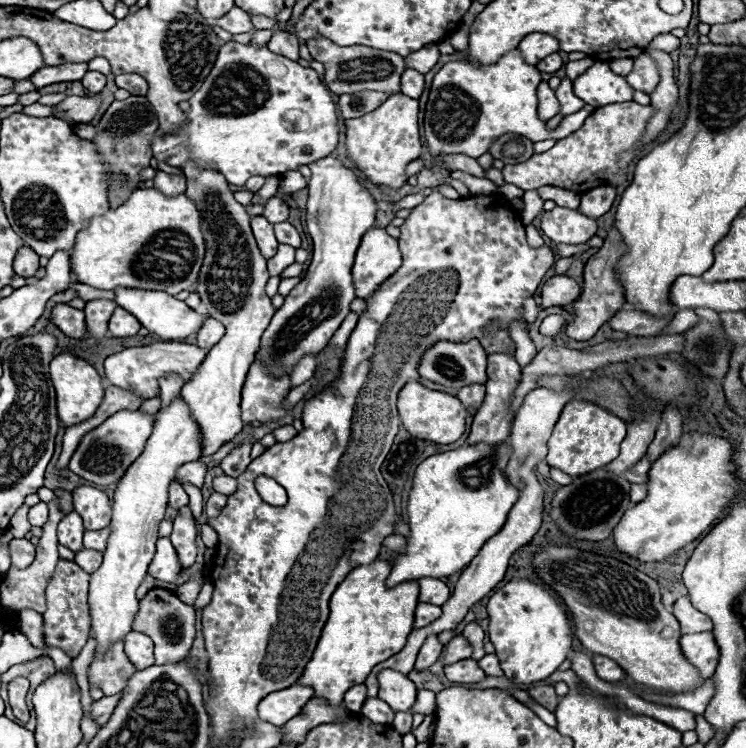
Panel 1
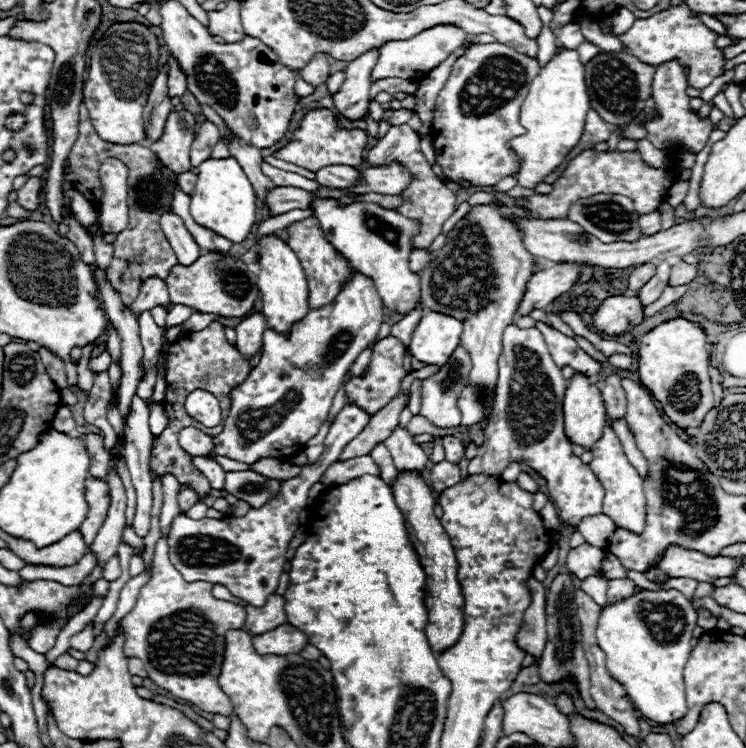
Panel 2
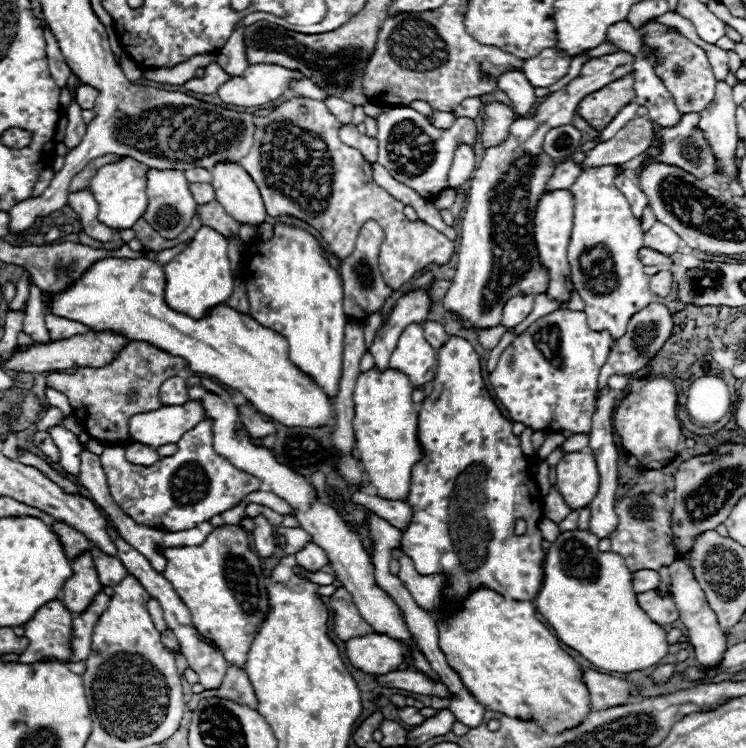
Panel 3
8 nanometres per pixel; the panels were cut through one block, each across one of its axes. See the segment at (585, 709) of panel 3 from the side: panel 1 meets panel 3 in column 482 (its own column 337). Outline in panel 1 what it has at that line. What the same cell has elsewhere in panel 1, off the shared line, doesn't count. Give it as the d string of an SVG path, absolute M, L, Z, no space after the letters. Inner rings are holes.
M386 560L360 566L346 576L330 598L326 628L320 634L320 642L310 664L296 684L310 686L314 696L324 698L332 706L342 704L344 690L348 690L348 686L364 684L376 664L398 654L412 632L414 610L418 604L418 582L402 582L400 586L386 588L384 582L390 570L392 566Z

